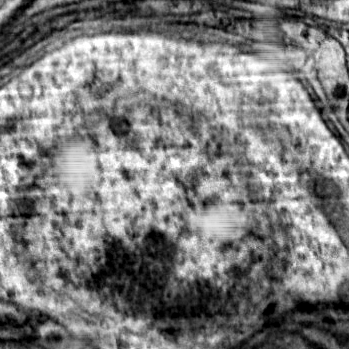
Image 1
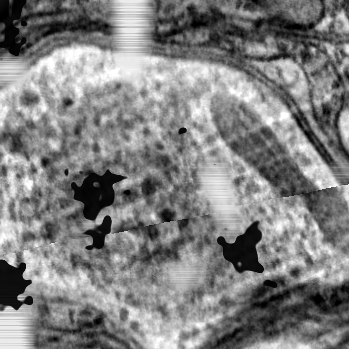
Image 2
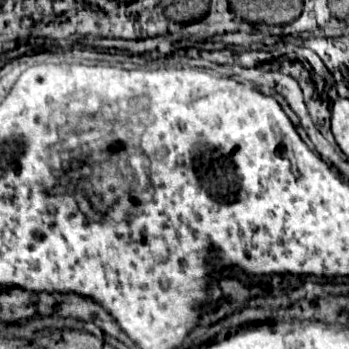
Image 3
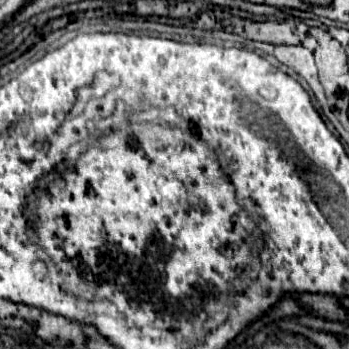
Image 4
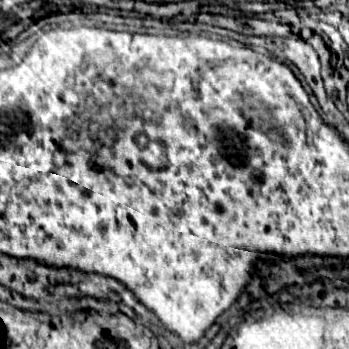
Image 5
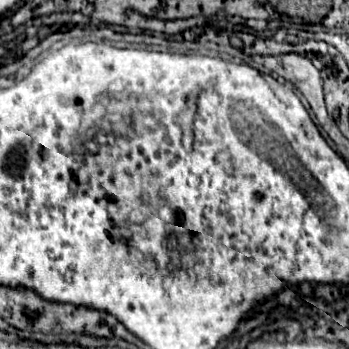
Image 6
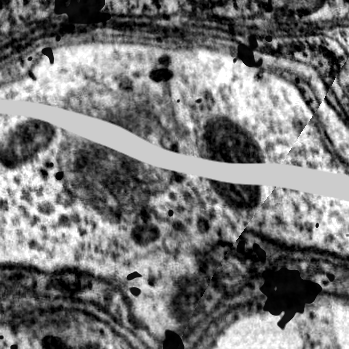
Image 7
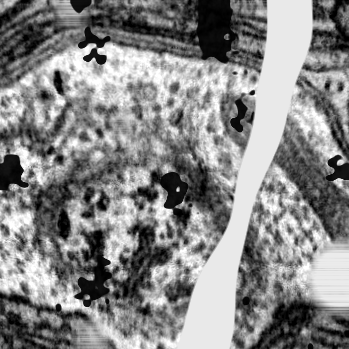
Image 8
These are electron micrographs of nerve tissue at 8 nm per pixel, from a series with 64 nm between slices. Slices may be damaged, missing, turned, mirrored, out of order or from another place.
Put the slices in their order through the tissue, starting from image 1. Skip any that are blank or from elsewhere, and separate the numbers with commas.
1, 4, 8, 2, 6, 5, 3, 7

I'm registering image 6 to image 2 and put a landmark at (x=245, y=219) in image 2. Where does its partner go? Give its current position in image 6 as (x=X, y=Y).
(x=241, y=220)

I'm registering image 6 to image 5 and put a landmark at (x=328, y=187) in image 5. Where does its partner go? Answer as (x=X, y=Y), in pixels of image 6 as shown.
(x=330, y=208)

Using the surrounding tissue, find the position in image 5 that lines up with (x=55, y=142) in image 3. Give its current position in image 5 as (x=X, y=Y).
(x=72, y=106)

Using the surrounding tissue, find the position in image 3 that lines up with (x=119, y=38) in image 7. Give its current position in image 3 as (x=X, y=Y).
(x=97, y=63)

